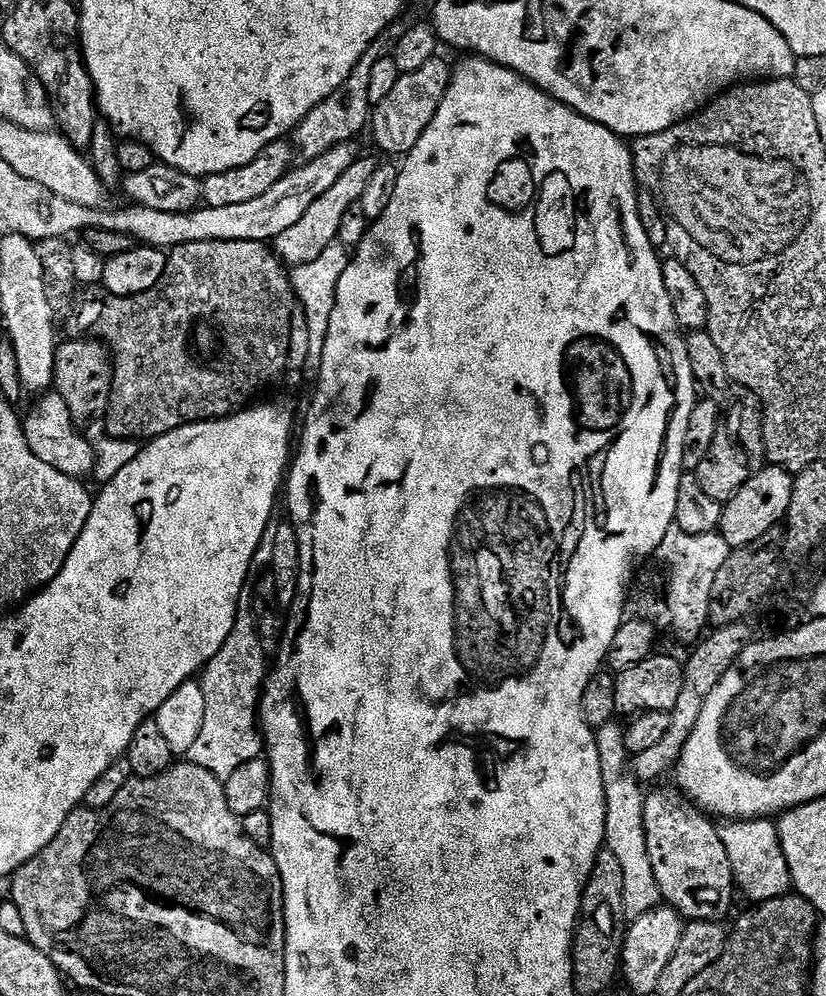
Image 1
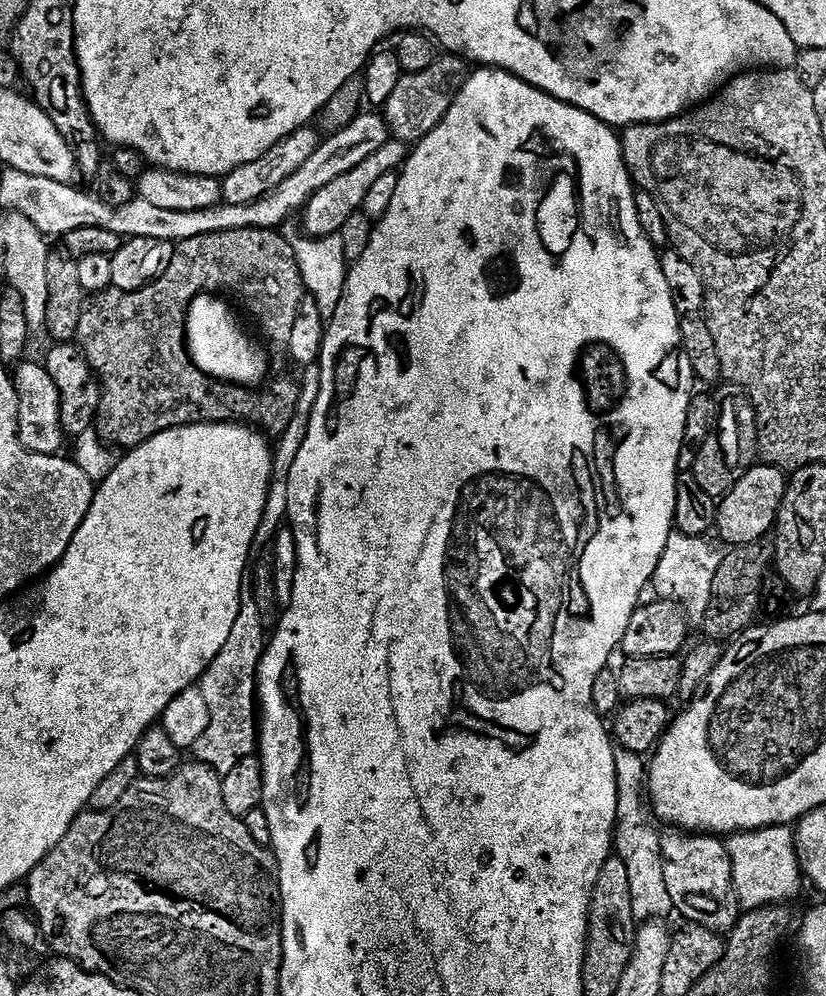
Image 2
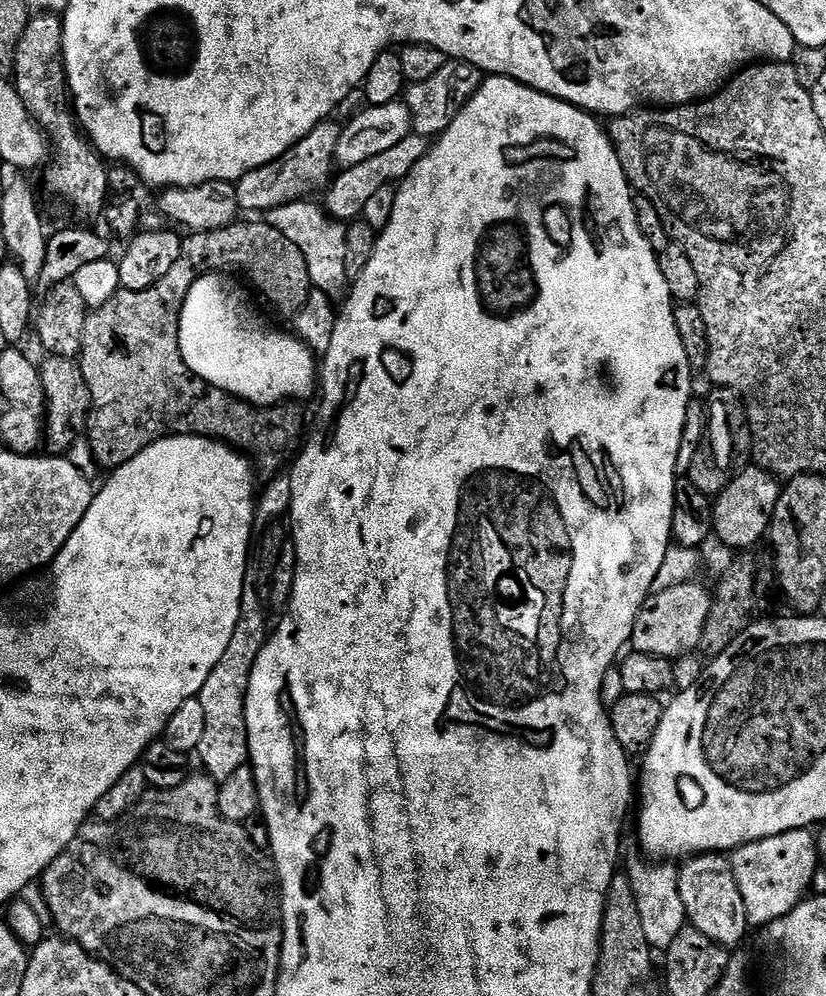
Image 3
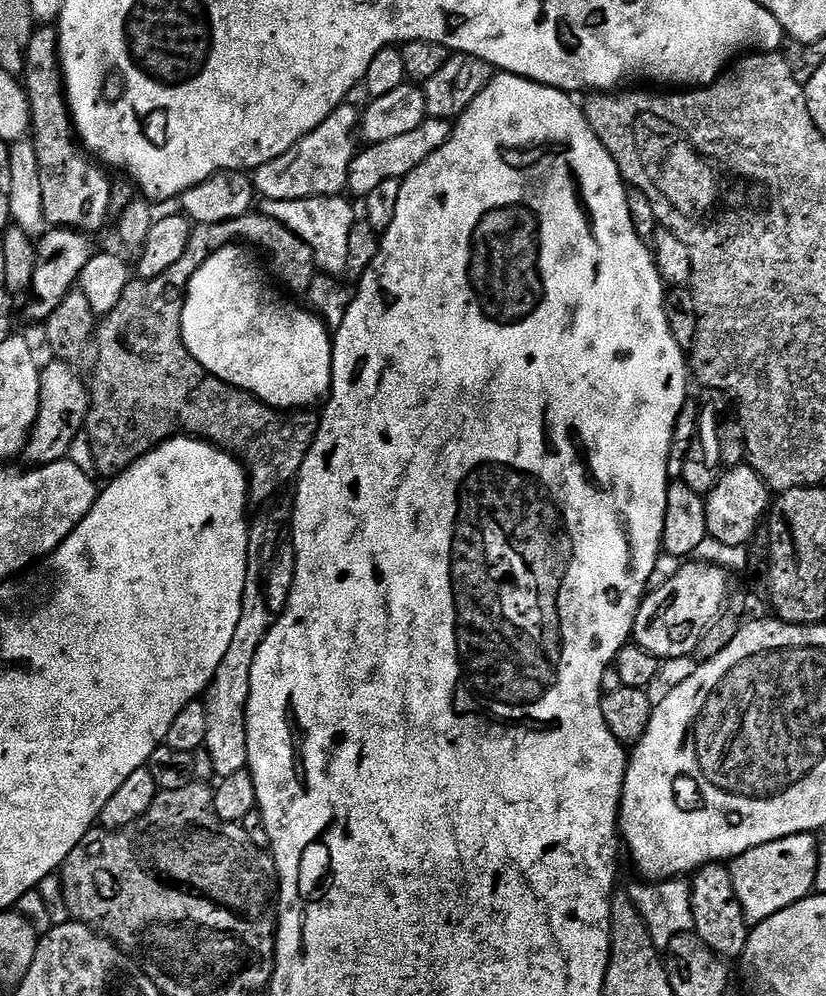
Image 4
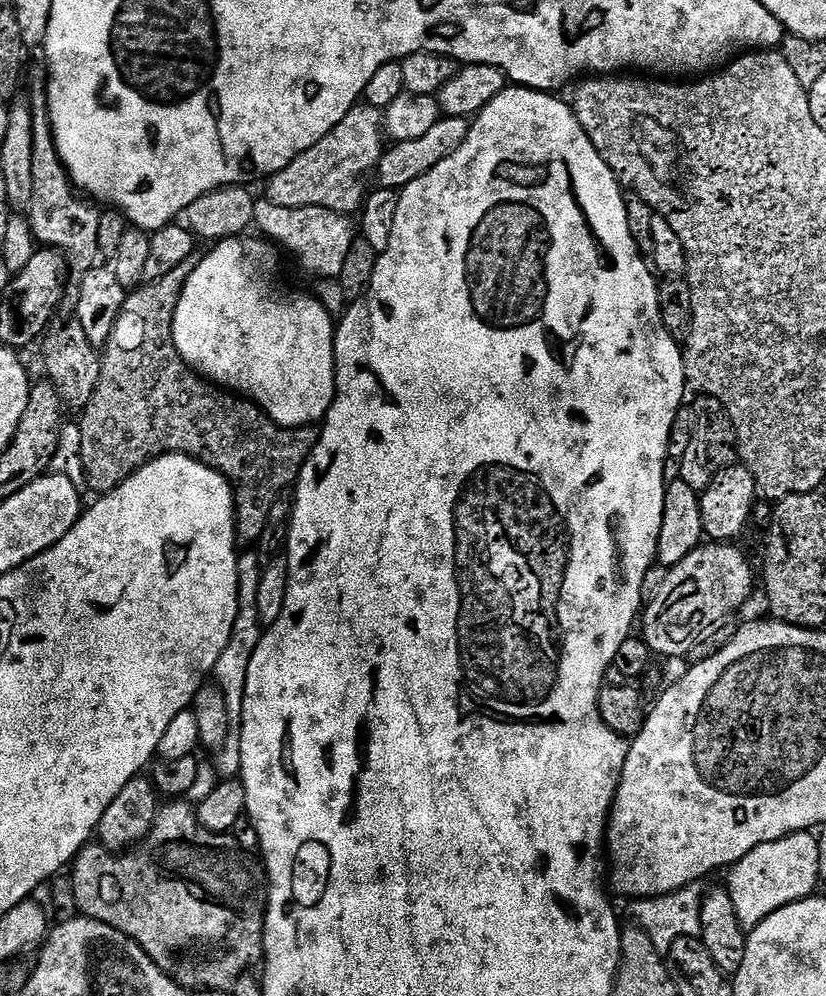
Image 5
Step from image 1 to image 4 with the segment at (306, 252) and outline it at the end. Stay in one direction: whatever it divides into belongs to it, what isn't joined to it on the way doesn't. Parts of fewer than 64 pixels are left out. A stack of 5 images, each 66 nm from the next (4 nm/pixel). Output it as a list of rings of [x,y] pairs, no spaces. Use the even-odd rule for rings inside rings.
[[[428,118],[413,132],[365,147],[365,151],[359,151],[350,163],[347,191],[359,198],[365,198],[384,182],[394,180],[400,182],[407,179],[417,168],[423,167],[425,161],[431,160],[433,154],[439,152],[453,134],[454,130],[449,121]]]

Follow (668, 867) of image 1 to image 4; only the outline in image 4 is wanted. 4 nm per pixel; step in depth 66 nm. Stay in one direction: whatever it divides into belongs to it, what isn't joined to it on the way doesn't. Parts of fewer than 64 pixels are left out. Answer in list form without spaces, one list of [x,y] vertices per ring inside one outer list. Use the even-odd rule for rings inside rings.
[[[713,862],[700,868],[690,880],[692,886],[692,923],[697,936],[725,961],[739,961],[746,950],[750,925],[734,894],[731,871],[723,863]]]

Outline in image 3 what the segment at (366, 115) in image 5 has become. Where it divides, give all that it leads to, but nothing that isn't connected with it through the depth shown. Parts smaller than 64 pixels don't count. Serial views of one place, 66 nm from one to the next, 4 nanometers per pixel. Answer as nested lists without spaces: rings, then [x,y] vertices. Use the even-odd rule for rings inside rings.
[[[327,120],[315,127],[314,130],[295,144],[282,159],[276,159],[258,170],[248,171],[237,181],[236,193],[241,211],[252,212],[263,210],[269,212],[292,202],[309,197],[314,190],[321,191],[331,182],[335,167],[335,150],[341,125],[334,120]]]

